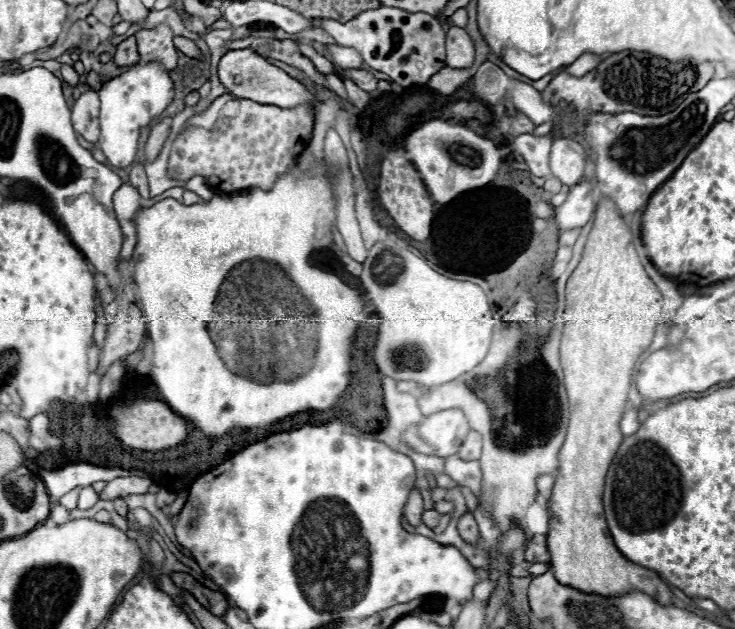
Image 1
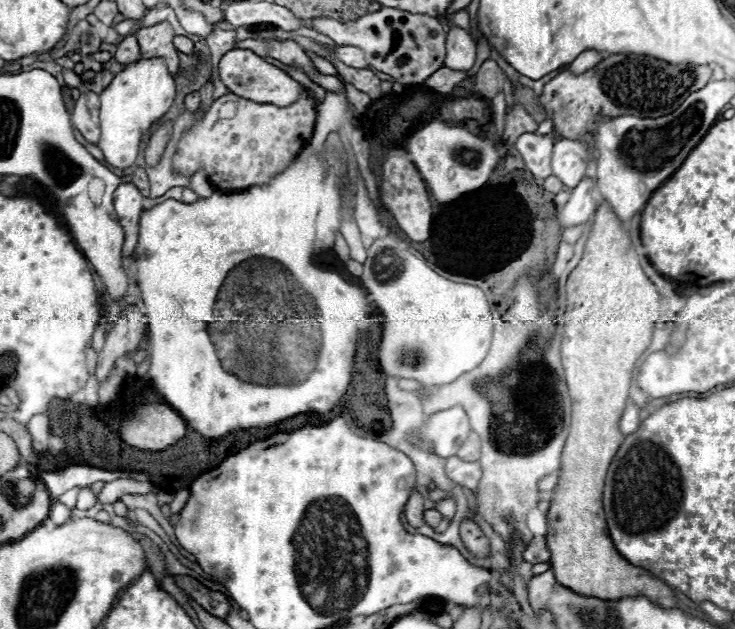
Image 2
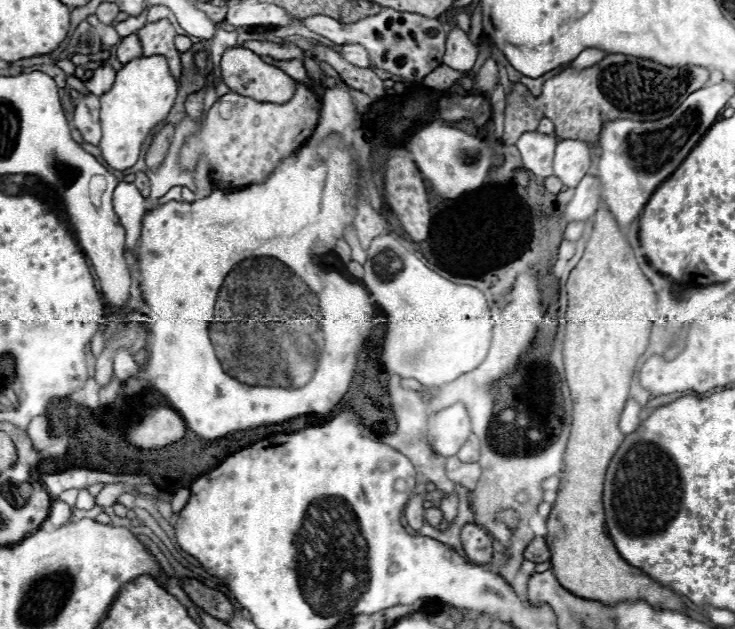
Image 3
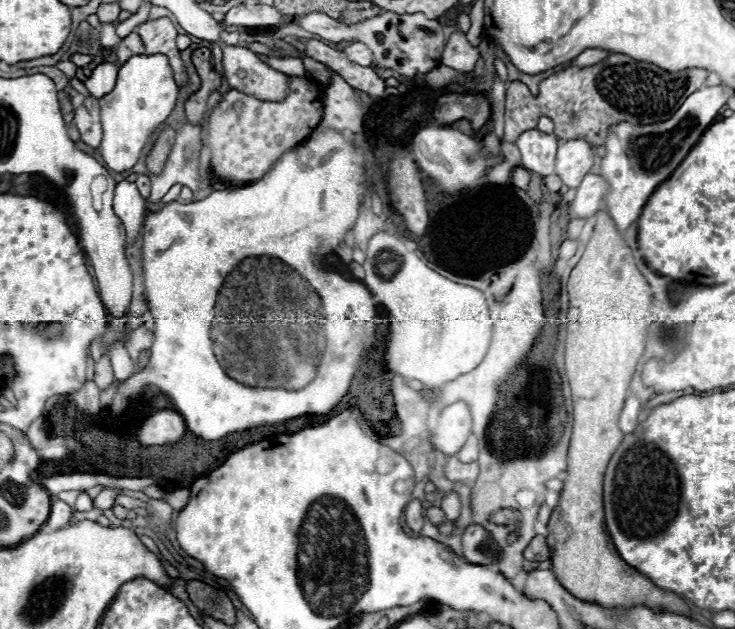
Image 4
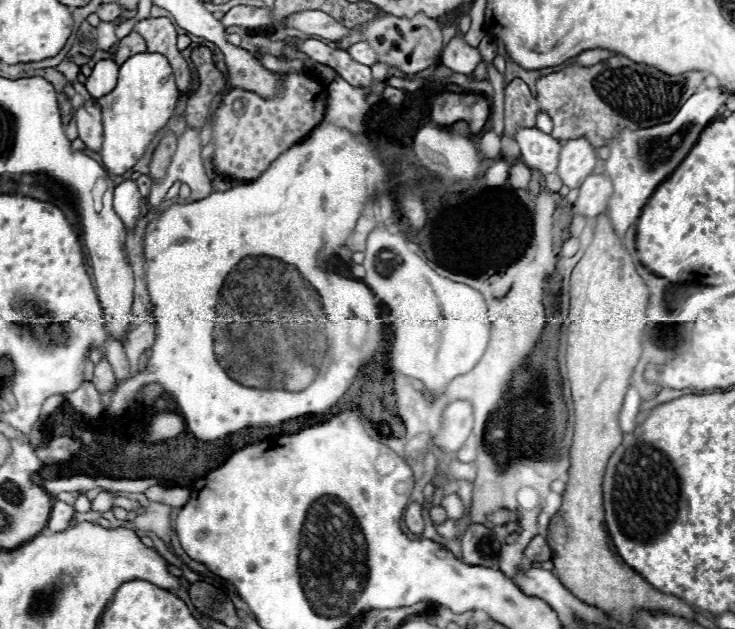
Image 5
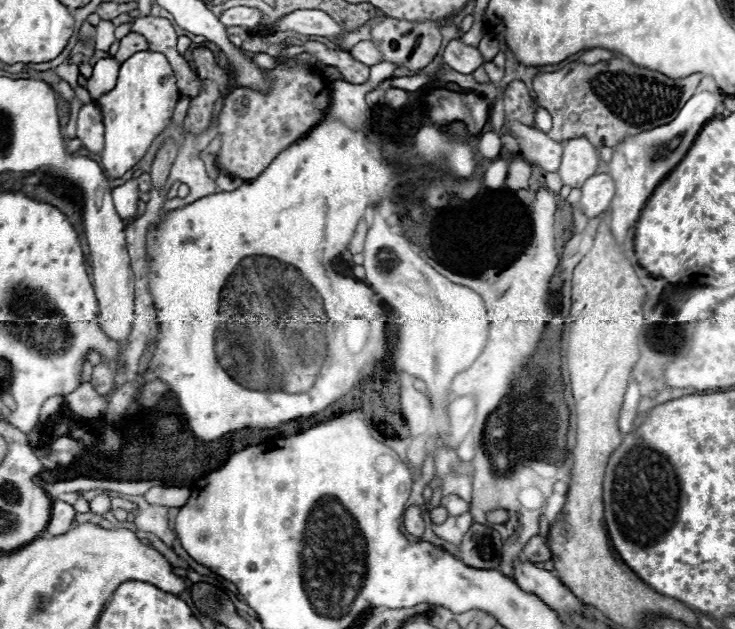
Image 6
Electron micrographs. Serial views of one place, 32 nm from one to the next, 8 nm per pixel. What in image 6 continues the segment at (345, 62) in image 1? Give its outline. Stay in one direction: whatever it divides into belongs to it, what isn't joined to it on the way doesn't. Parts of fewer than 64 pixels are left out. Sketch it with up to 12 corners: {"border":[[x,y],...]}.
{"border":[[370,40],[352,46],[354,60],[366,66],[380,62],[380,52]]}

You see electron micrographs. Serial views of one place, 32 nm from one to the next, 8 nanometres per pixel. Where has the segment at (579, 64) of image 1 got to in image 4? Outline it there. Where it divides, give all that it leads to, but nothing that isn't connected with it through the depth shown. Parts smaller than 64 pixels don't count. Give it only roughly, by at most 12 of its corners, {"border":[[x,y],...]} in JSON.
{"border":[[584,50],[572,64],[586,68],[604,60],[610,52]]}

